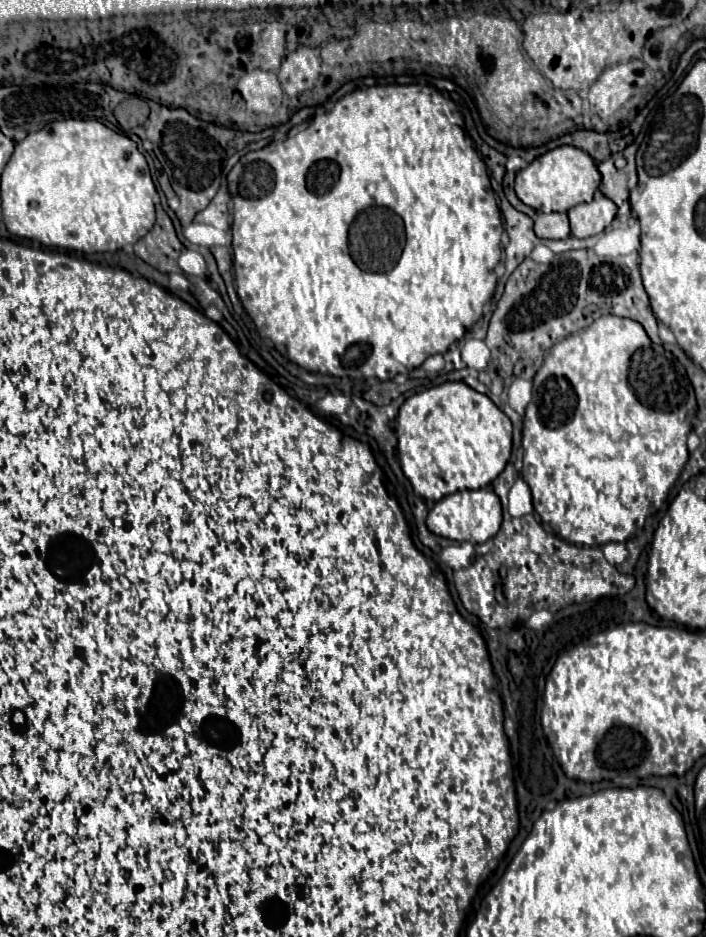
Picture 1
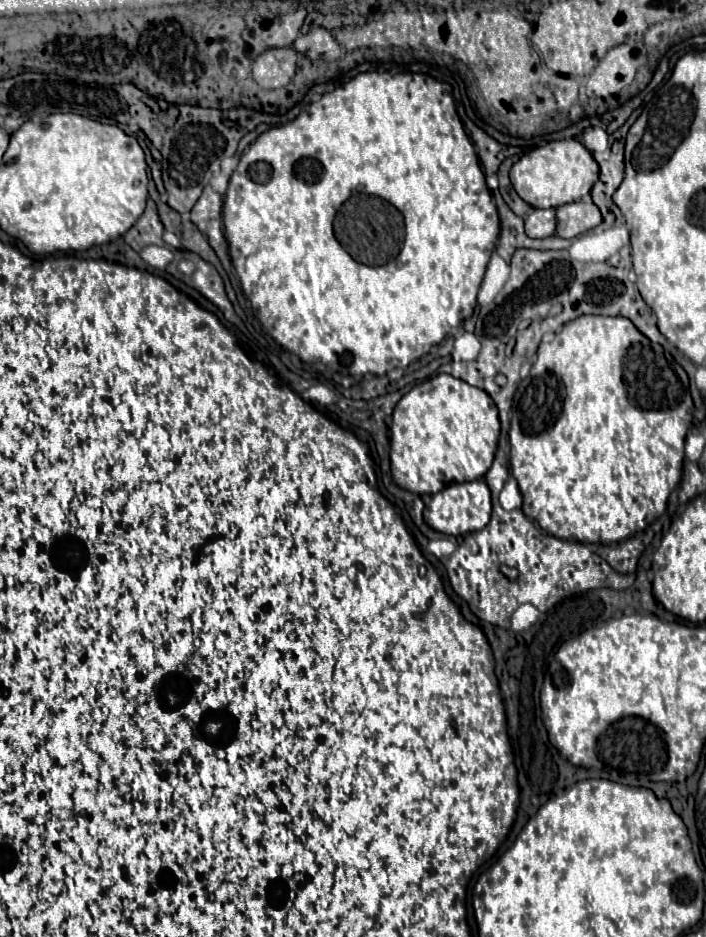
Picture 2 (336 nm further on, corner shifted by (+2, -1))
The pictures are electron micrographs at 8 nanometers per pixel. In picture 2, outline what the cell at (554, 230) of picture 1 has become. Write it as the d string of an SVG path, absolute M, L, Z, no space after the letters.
M533 209L525 221L525 233L533 239L545 239L555 233L557 219L555 209Z

